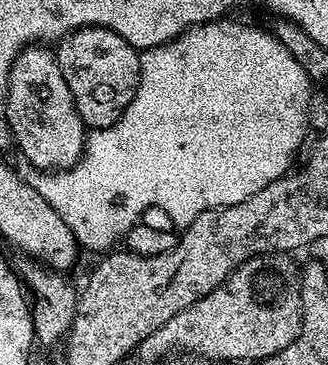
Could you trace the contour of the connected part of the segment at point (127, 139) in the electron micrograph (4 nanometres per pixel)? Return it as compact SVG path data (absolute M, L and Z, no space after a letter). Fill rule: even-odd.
M223 17L214 20L213 23L201 23L189 27L184 34L177 35L164 45L145 48L138 56L140 81L136 85L136 97L132 97L128 109L124 109L116 125L100 127L87 134L86 144L76 165L72 165L66 171L41 171L26 159L17 160L16 170L22 180L32 185L32 189L36 189L36 193L40 193L40 197L44 197L44 201L48 201L48 205L52 205L52 209L56 209L56 213L64 217L64 225L68 225L68 229L72 229L72 233L78 238L79 248L86 250L87 247L90 251L98 251L97 253L106 253L117 248L125 240L126 234L134 228L135 223L145 216L142 214L149 207L163 211L175 228L185 229L189 223L196 221L196 217L200 217L200 213L208 209L236 205L252 197L252 193L260 193L264 185L272 185L272 181L282 178L293 168L290 166L293 165L294 158L306 139L306 114L310 111L312 80L308 73L304 73L304 69L300 69L300 61L296 61L296 57L292 57L292 53L288 53L288 49L284 49L281 41L269 30L261 31L258 27L249 27L246 23L233 23L232 20L233 18Z

